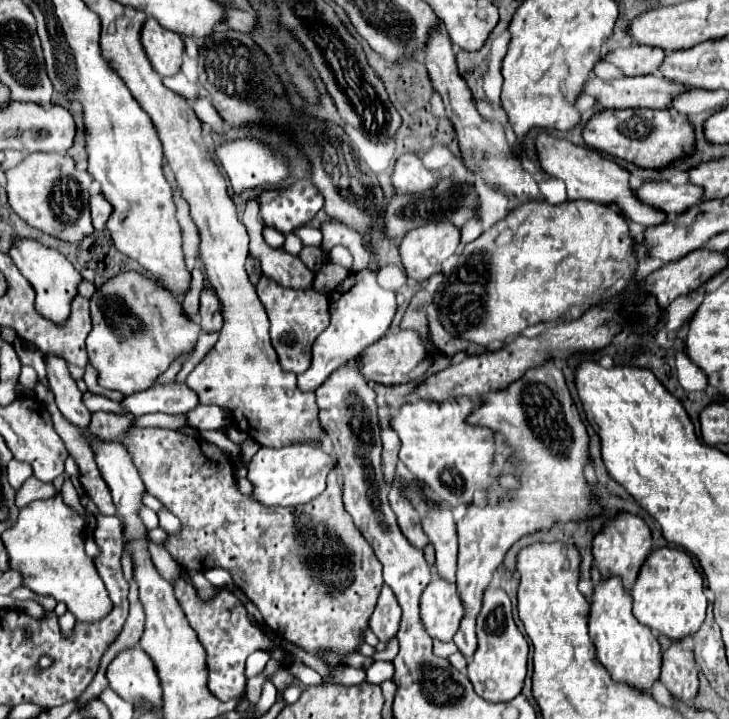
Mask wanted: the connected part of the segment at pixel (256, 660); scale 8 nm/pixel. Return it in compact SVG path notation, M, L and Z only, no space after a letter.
M258 650L252 653L246 660L245 675L247 679L250 679L260 674L271 659L271 655L267 651Z

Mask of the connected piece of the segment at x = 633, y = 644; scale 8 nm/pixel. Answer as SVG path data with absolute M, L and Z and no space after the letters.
M612 575L598 579L598 583L594 585L594 591L590 595L588 629L596 645L596 655L600 663L610 671L614 681L626 681L638 689L650 691L660 673L660 645L650 635L650 629L632 615L632 599L624 589L620 577Z

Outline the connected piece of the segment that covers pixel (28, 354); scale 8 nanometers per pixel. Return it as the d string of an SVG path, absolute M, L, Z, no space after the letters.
M16 339L14 341L14 349L18 353L18 359L22 365L32 365L38 373L38 379L49 389L49 383L46 377L46 367L44 367L44 361L42 361L42 353L38 347L22 341L22 339Z

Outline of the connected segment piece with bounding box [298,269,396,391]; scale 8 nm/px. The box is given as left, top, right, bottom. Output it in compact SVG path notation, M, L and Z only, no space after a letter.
M360 271L356 275L346 277L332 293L330 293L330 315L332 321L326 331L314 341L311 349L312 365L306 373L298 375L298 387L302 391L314 391L326 377L348 363L352 357L362 353L368 345L378 341L390 327L392 317L396 313L396 297L394 291L382 289L376 281L376 273Z

